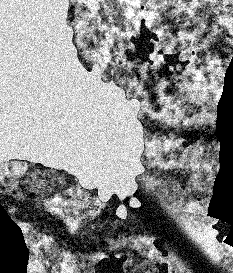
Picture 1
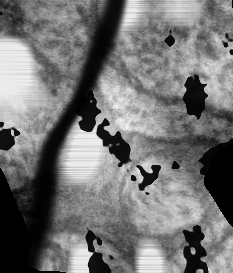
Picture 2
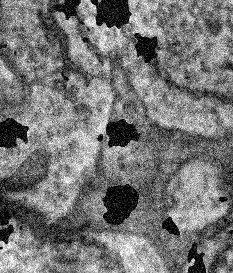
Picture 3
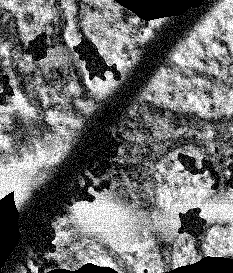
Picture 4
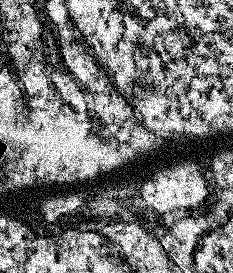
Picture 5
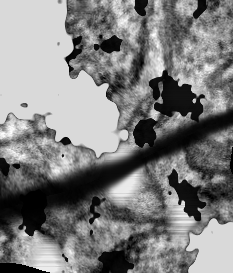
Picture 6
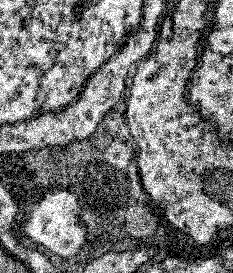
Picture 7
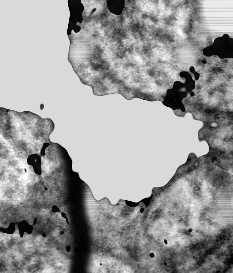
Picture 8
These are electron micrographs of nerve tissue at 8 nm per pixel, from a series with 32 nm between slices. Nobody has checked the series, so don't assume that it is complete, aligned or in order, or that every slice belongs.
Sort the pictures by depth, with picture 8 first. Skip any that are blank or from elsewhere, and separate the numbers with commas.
8, 6, 2, 3, 4, 5, 1, 7

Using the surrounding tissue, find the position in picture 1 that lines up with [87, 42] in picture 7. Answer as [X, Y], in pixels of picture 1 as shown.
[108, 47]

